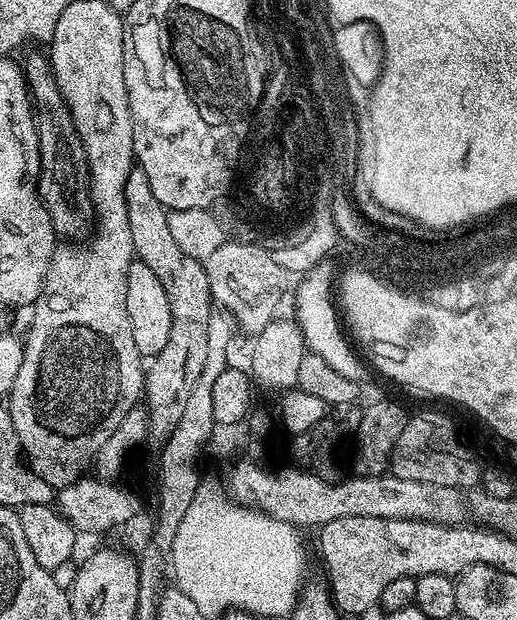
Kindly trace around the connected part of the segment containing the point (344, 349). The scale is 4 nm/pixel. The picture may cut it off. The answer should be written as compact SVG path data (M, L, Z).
M324 259L300 278L295 319L303 333L306 346L312 352L321 355L335 371L340 372L345 378L361 383L365 381L364 378L367 375L366 364L357 355L357 358L355 357L351 351L352 346L343 332L337 307L333 300L335 274L333 275L332 263L332 260Z

